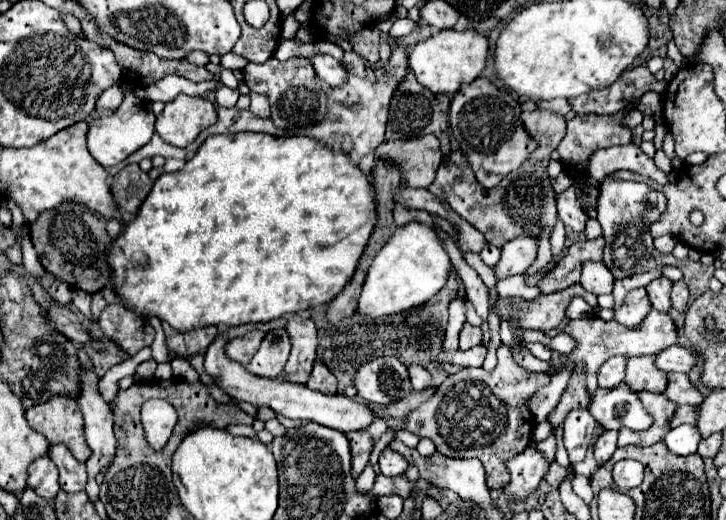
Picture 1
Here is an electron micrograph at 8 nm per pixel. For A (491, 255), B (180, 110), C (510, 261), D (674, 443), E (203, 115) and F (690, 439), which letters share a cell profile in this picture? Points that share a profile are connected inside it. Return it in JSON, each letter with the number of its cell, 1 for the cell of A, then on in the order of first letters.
{"A":1,"B":2,"C":3,"D":4,"E":2,"F":4}

